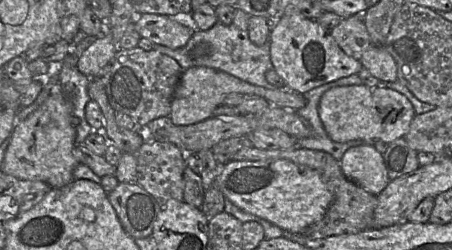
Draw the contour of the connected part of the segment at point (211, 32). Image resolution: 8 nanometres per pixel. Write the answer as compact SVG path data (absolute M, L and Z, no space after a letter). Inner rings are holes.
M219 20L209 29L195 29L187 44L183 47L172 49L164 45L154 44L153 50L166 54L176 60L185 70L192 66L205 66L231 74L250 84L262 86L266 89L277 88L270 84L265 77L267 71L273 69L270 58L270 40L258 46L250 38L248 31L241 30L234 24L225 25ZM197 45L207 48L207 54L193 58L190 52Z

